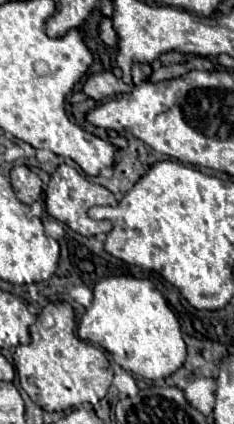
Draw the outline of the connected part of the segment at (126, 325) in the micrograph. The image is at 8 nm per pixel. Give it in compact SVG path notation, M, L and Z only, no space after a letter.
M111 276L97 282L93 294L93 306L87 308L77 328L81 340L101 346L123 370L147 380L167 378L183 366L187 346L179 322L151 280Z

